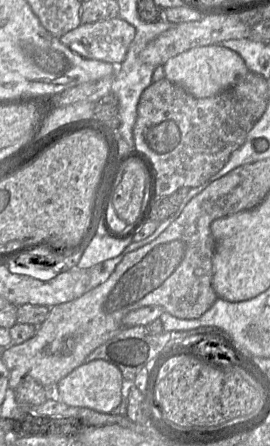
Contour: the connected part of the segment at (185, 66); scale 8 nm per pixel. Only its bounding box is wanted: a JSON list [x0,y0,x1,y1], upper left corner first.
[163,44,249,98]

